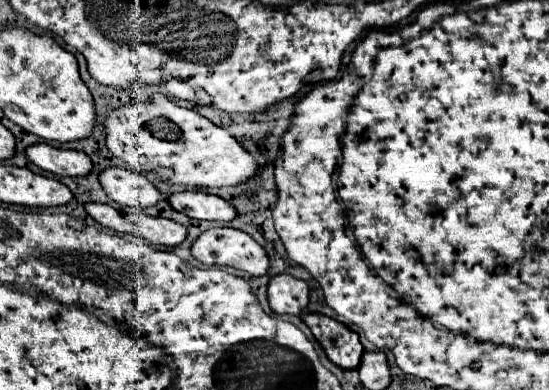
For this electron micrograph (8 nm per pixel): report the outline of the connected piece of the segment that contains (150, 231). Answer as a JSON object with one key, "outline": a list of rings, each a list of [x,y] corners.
{"outline":[[[91,202],[91,204],[85,204],[85,210],[101,226],[111,228],[115,232],[129,232],[129,234],[141,236],[155,246],[177,246],[187,236],[185,226],[161,216],[155,218],[155,216],[143,214],[139,208],[121,212],[113,206]]]}

